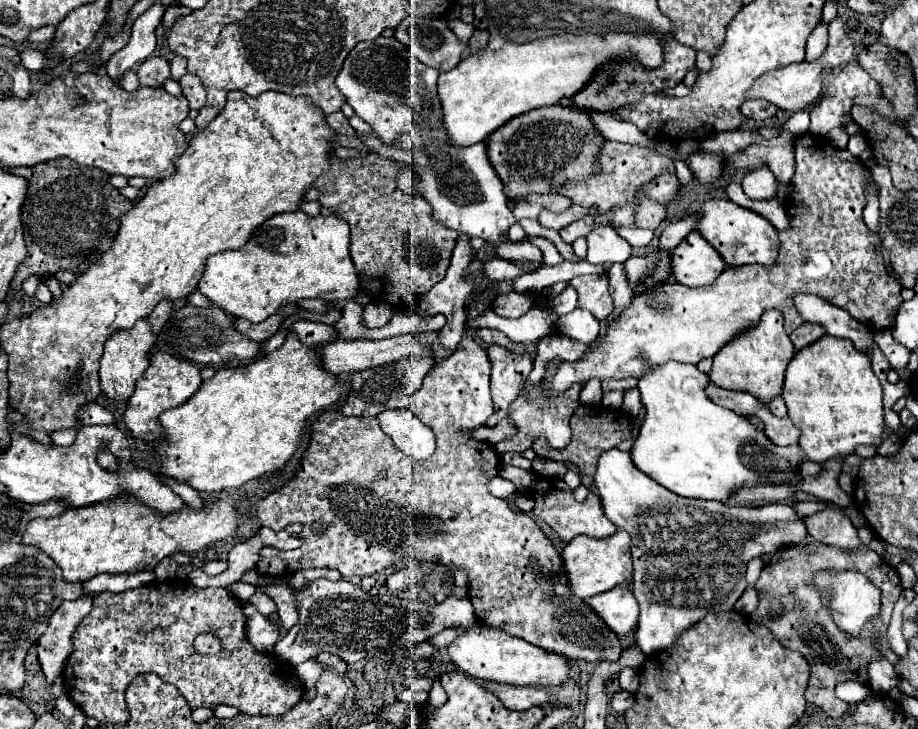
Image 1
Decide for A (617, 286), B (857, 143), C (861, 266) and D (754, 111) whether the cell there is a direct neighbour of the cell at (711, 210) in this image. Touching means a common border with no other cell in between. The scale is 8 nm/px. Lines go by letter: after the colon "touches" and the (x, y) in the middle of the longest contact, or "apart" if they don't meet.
A: apart
B: apart
C: touches (759, 262)
D: apart

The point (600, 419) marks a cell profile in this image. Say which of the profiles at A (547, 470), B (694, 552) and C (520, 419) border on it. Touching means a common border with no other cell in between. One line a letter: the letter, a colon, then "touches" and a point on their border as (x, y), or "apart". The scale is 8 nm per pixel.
A: touches (551, 459)
B: touches (599, 456)
C: touches (569, 440)

